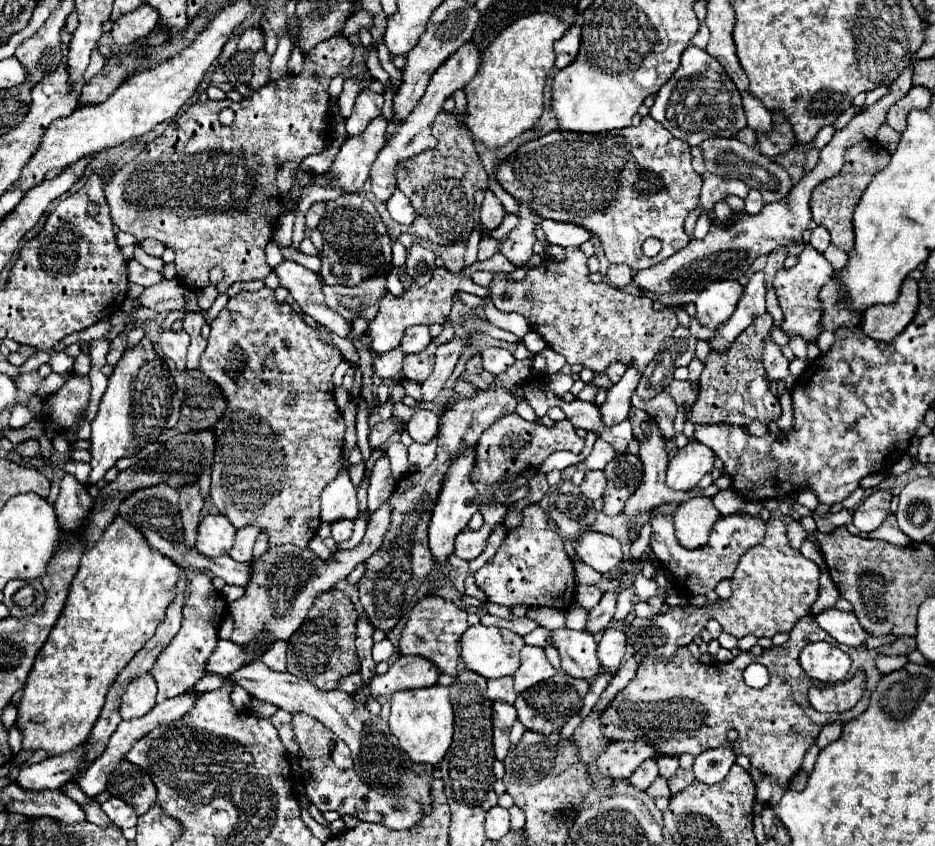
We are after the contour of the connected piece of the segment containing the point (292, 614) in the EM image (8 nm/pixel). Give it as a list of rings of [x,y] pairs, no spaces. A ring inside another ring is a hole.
[[[382,504],[368,522],[366,536],[362,542],[352,550],[338,550],[332,554],[330,560],[318,558],[308,546],[300,550],[300,546],[272,546],[256,560],[250,560],[250,580],[244,586],[244,596],[230,604],[230,616],[234,618],[234,634],[230,636],[236,644],[246,644],[262,632],[270,632],[270,642],[288,640],[304,622],[312,602],[322,594],[328,592],[336,582],[344,580],[356,564],[368,560],[380,546],[382,538],[390,526],[392,508]]]

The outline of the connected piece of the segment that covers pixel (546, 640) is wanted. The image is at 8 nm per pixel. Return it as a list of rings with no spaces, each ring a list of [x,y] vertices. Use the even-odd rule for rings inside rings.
[[[539,626],[534,632],[524,636],[524,642],[534,646],[552,646],[552,636],[550,636],[550,630]]]

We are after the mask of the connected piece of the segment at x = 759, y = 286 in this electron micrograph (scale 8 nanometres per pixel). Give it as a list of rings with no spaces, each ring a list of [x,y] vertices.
[[[758,270],[752,274],[750,282],[744,286],[744,294],[736,306],[736,312],[732,314],[732,318],[720,326],[716,330],[716,338],[710,340],[710,346],[712,350],[728,350],[730,344],[734,342],[734,338],[746,330],[752,320],[760,314],[766,312],[766,280],[764,280],[764,270]]]

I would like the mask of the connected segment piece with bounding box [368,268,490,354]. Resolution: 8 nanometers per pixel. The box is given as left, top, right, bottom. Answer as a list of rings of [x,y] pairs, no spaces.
[[[436,268],[432,274],[432,280],[424,286],[416,286],[416,282],[412,282],[412,278],[408,278],[408,274],[400,274],[400,282],[404,288],[402,296],[394,296],[392,292],[386,292],[384,298],[380,298],[380,310],[378,310],[376,318],[372,318],[368,324],[368,334],[372,336],[372,350],[376,354],[394,350],[400,344],[404,330],[412,324],[434,324],[434,322],[442,324],[442,320],[450,314],[452,298],[458,290],[470,292],[470,294],[476,294],[482,298],[490,296],[490,288],[474,284],[468,276],[450,274],[444,268]]]

